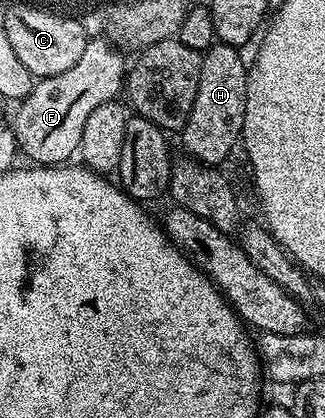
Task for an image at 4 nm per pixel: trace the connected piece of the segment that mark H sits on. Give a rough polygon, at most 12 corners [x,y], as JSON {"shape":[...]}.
{"shape":[[235,46],[201,56],[180,131],[193,160],[219,166],[243,136],[248,65]]}

